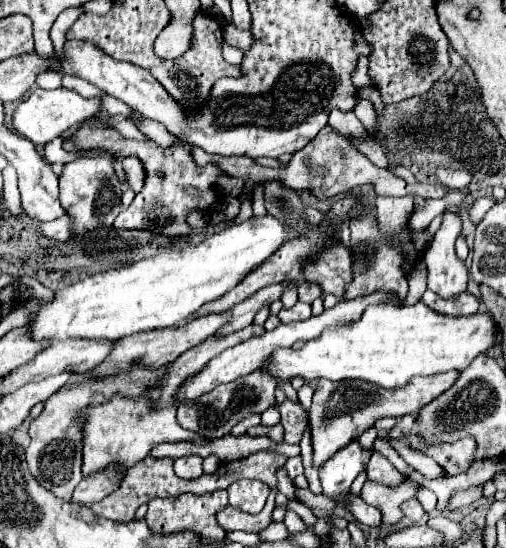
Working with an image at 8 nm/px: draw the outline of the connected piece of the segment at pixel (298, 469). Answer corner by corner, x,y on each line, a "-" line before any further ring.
293,456
293,458
287,458
287,462
285,462
285,470
287,470
287,474
289,474
291,478
295,478
295,476
303,474
301,456

